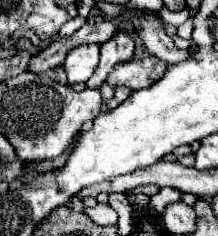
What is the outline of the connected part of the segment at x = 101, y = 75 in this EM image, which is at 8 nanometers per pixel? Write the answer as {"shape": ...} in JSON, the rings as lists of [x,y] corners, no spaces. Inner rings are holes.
{"shape":[[[127,31],[115,33],[115,37],[111,37],[107,43],[101,45],[101,61],[93,77],[87,81],[87,87],[95,87],[95,89],[101,87],[117,63],[133,59],[133,51],[135,51],[135,43],[131,35]]]}

